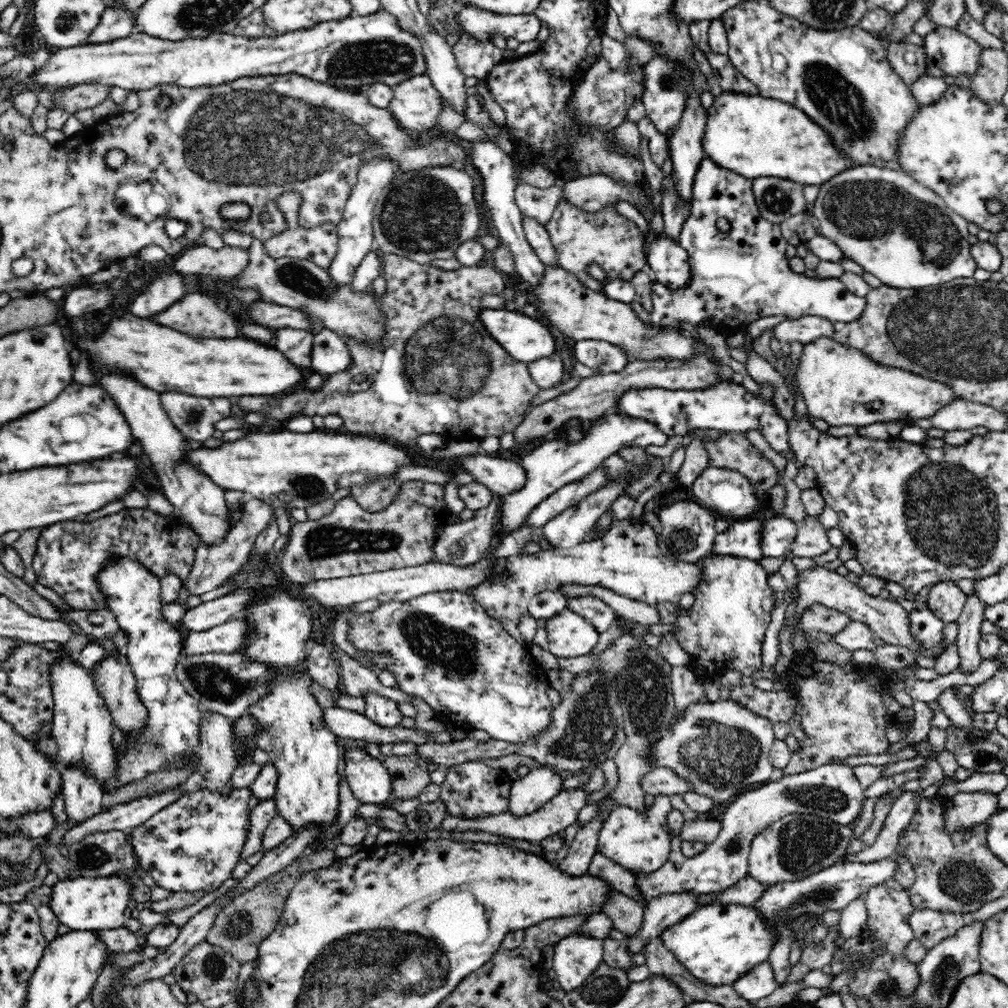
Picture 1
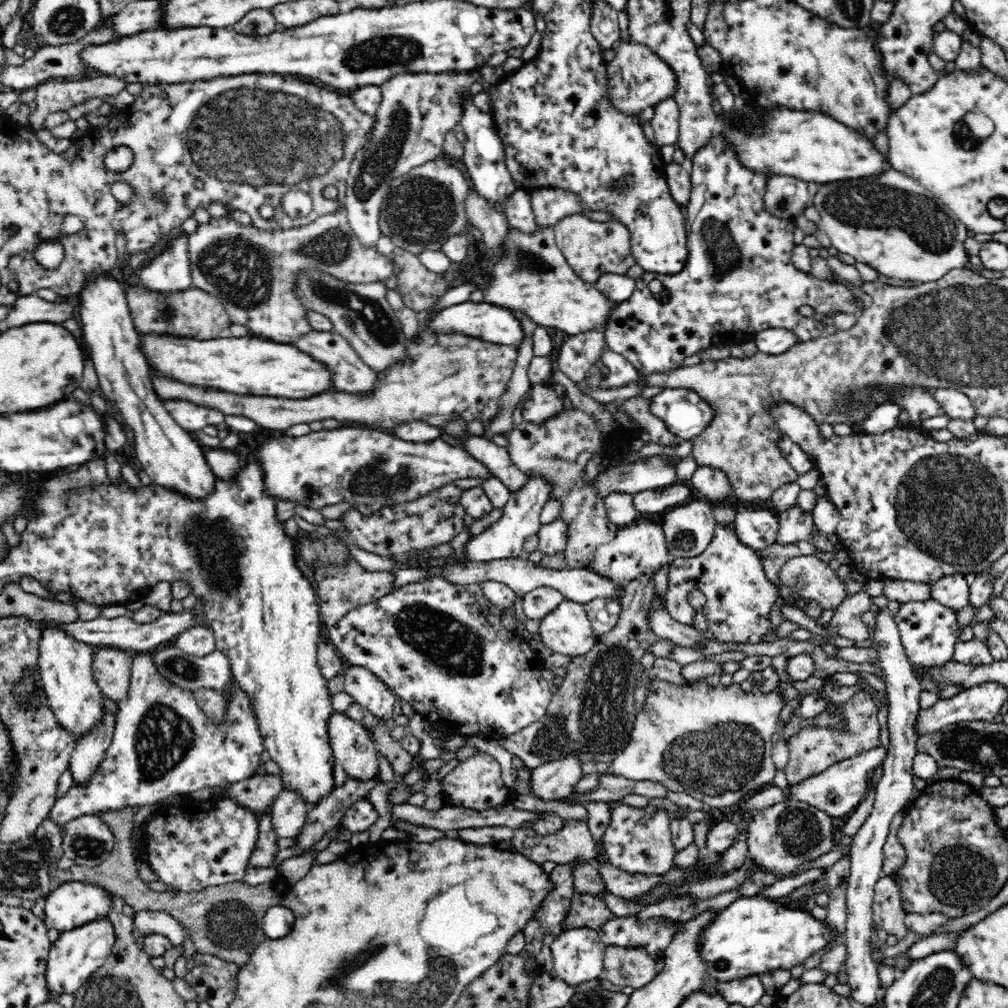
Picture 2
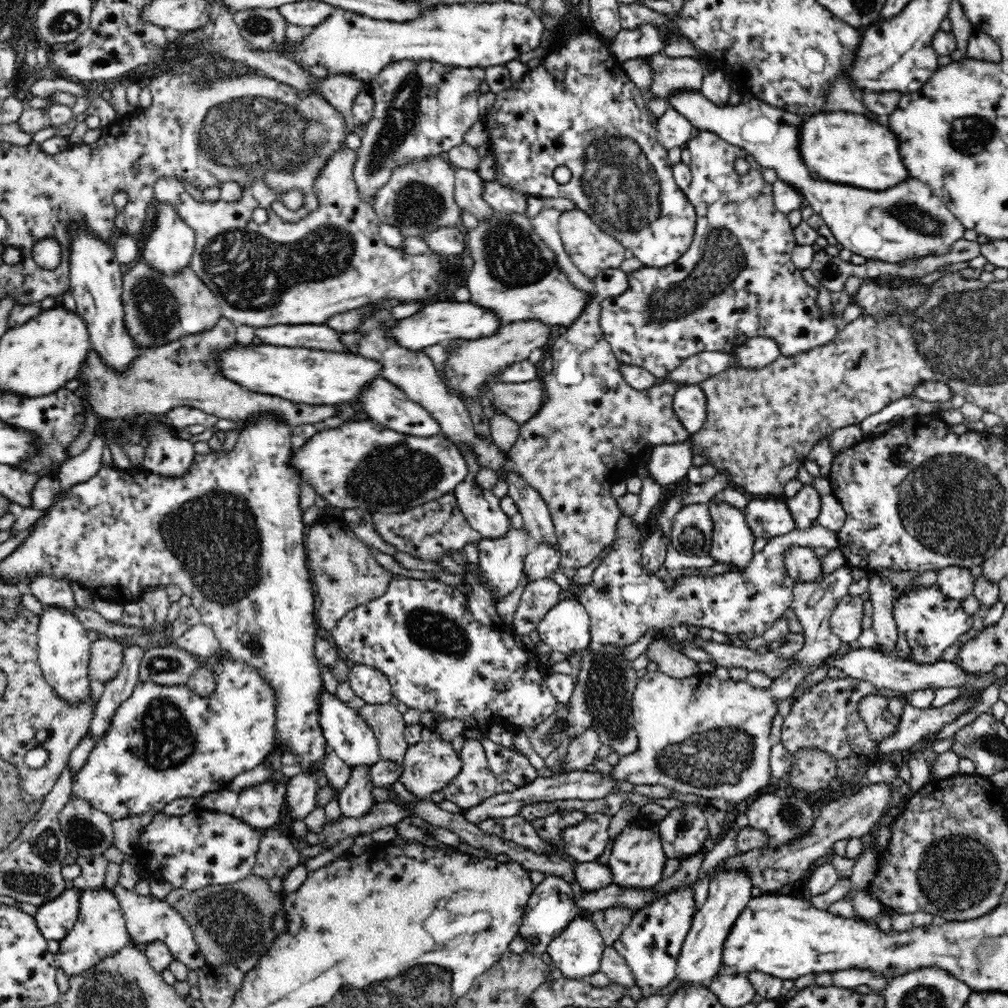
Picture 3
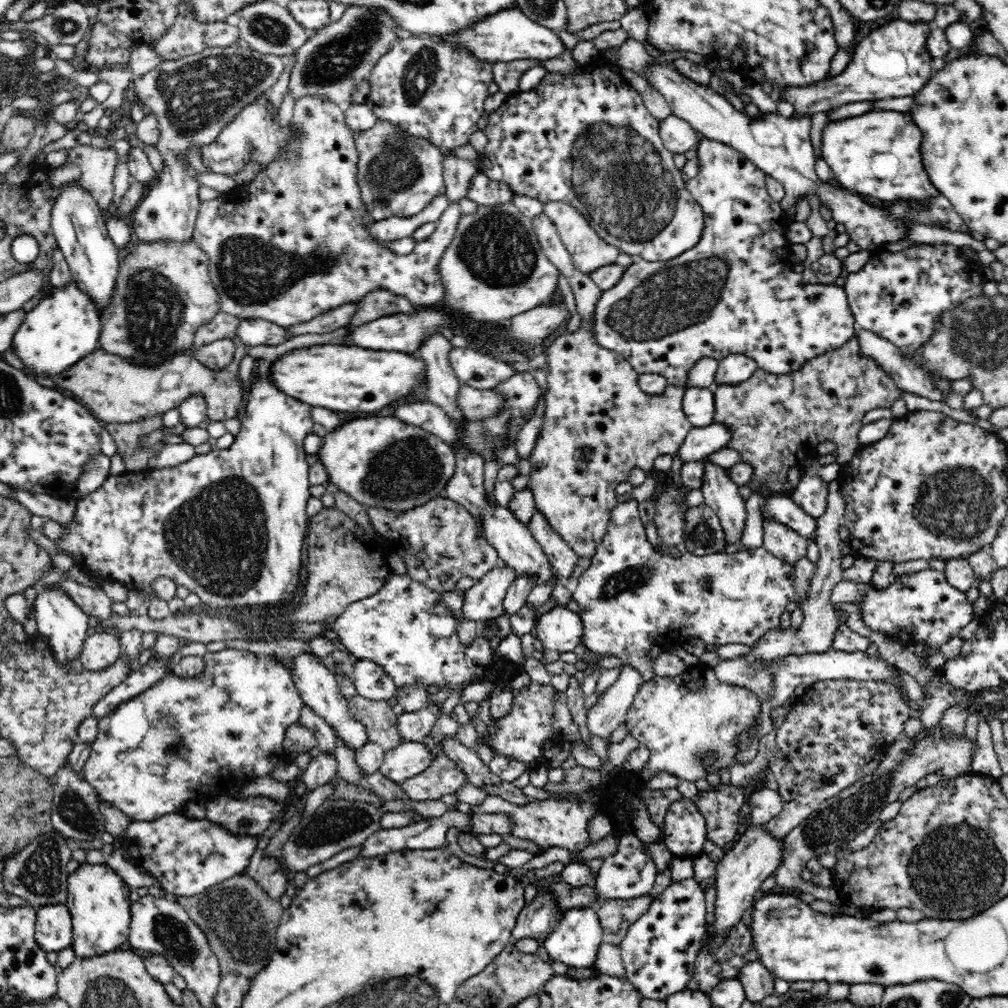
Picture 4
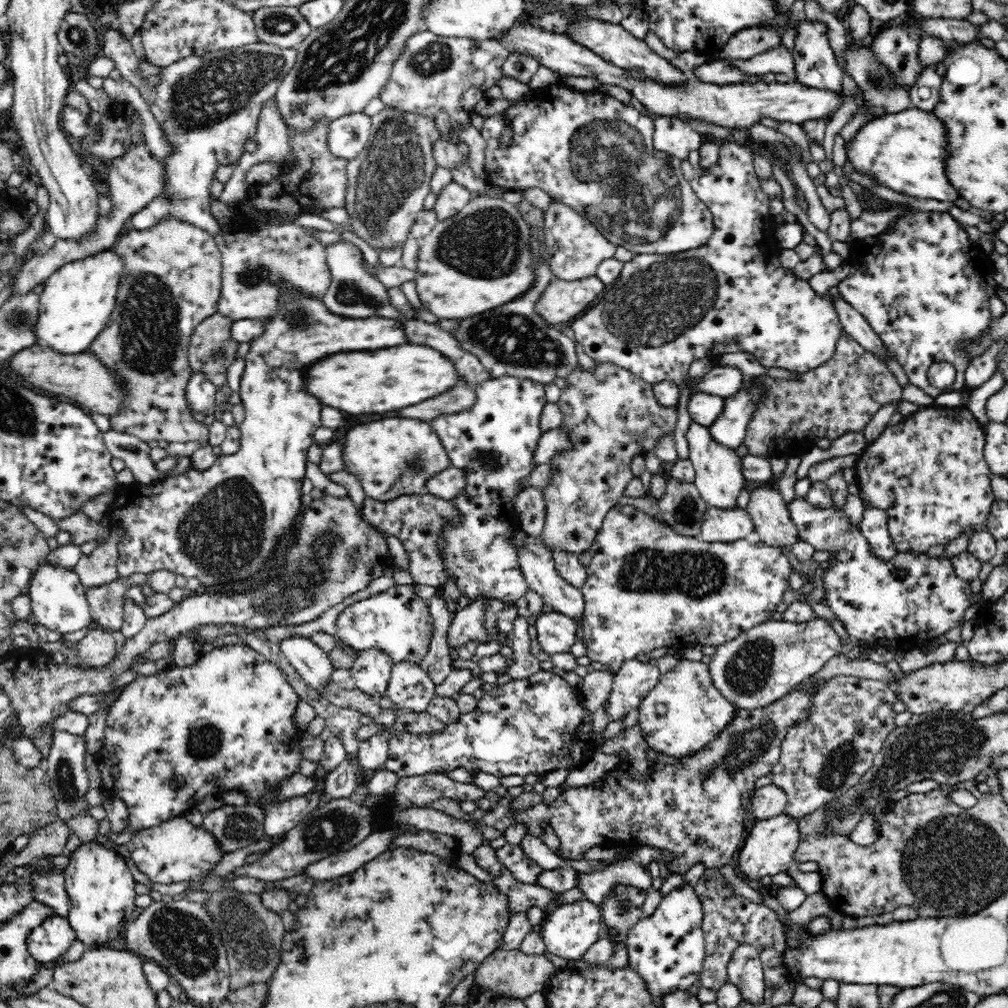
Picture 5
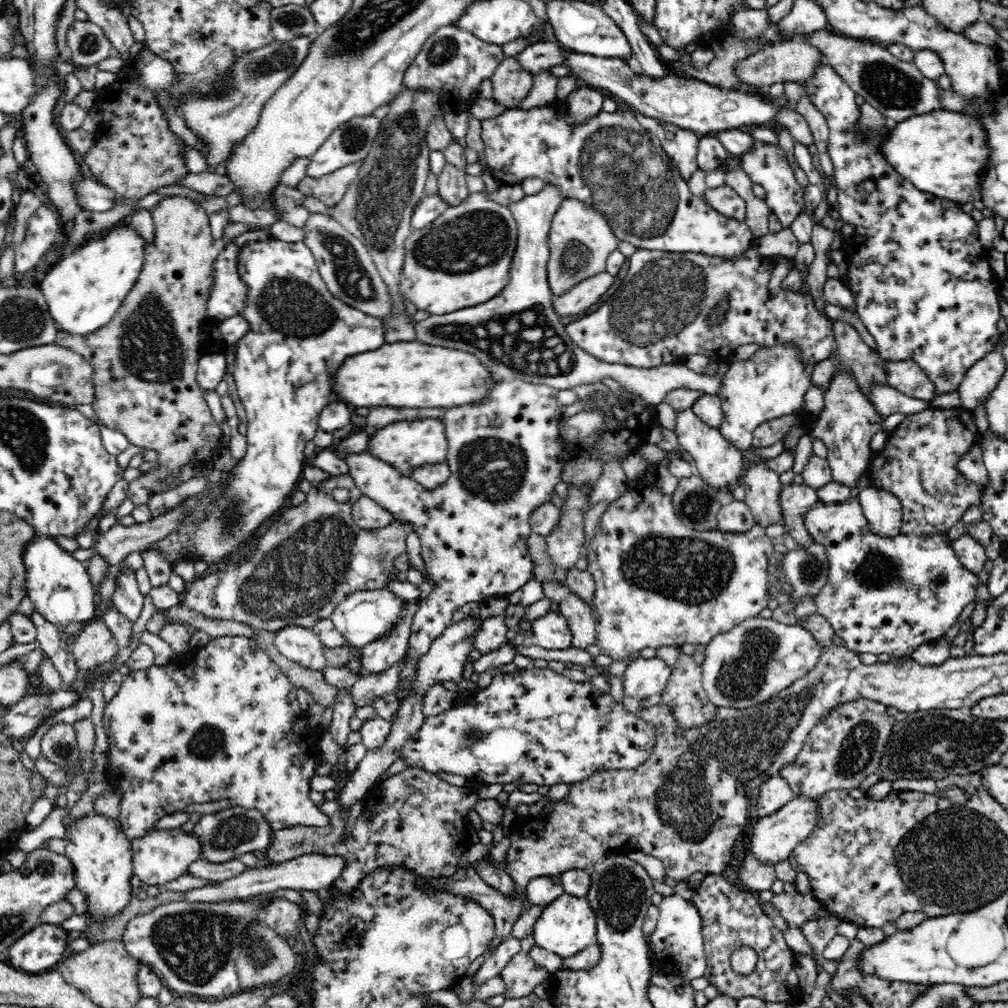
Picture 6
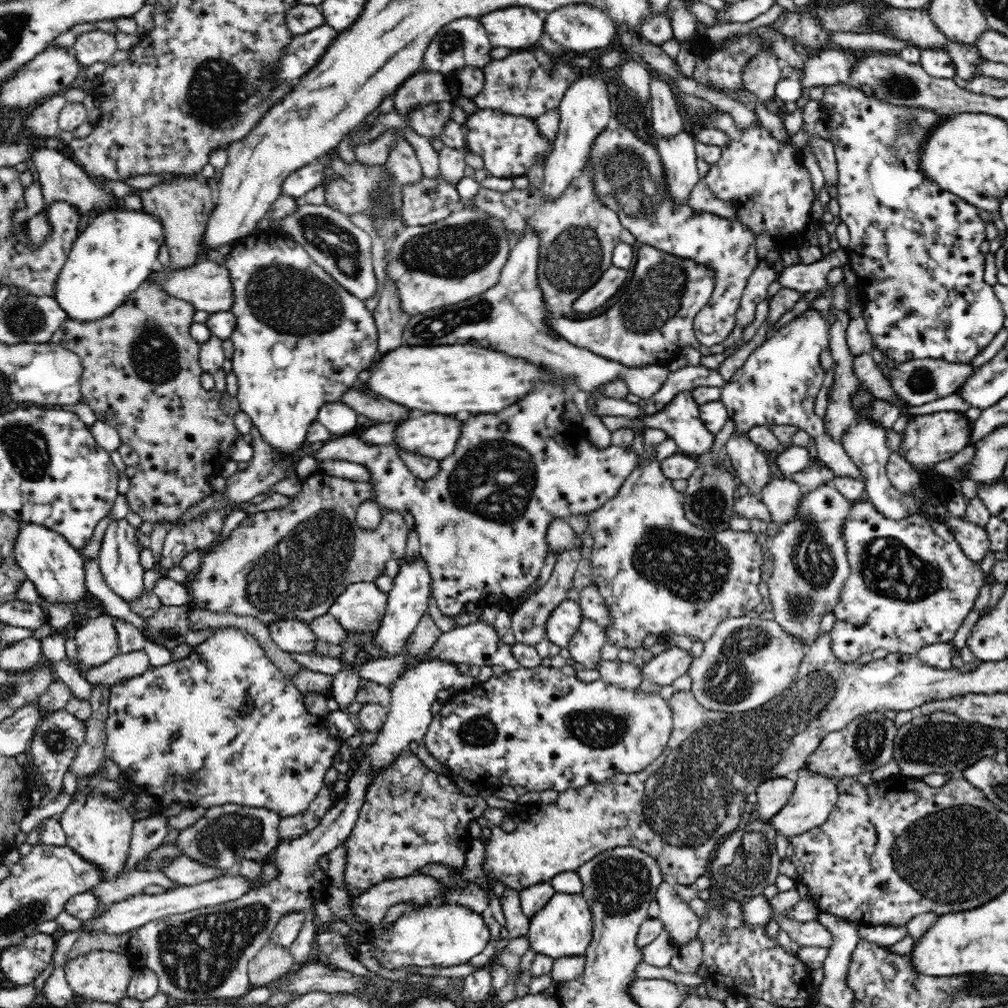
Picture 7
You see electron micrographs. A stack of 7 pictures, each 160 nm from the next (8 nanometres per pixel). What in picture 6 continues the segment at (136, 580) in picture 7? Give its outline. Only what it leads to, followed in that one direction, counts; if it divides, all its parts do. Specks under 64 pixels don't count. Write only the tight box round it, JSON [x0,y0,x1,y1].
[113,571,144,621]

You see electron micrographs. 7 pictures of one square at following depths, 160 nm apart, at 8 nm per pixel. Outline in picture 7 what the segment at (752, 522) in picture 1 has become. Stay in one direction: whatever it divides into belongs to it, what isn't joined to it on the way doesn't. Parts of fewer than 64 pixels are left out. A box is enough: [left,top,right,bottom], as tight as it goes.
[830,501,985,662]

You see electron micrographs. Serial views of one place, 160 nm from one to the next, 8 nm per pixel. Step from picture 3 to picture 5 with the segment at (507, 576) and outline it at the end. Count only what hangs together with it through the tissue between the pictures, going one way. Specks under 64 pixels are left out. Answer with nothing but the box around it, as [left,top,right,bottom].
[448,596,491,649]

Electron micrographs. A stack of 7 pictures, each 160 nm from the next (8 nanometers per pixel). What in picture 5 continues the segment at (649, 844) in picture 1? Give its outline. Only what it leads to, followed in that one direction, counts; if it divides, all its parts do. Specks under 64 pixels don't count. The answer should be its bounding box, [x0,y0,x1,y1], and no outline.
[577,857,652,908]

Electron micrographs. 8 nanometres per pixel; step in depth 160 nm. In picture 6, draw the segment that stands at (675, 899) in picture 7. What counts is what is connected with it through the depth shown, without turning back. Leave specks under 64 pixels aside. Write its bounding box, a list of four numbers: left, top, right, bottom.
[646,895,708,982]

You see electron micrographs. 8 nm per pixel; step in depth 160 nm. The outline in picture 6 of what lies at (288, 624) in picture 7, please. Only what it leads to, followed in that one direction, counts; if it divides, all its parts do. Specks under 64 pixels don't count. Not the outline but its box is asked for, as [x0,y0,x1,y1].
[273,626,328,670]

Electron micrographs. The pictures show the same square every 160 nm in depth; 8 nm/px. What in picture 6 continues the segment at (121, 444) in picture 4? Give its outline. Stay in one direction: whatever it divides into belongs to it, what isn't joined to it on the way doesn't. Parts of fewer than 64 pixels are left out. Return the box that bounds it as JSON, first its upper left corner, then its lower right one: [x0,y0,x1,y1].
[55,195,251,505]

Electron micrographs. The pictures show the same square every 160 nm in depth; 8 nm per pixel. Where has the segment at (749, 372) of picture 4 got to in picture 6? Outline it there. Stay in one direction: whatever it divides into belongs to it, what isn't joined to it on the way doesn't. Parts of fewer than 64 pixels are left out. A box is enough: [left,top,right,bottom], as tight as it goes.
[415,184,724,407]

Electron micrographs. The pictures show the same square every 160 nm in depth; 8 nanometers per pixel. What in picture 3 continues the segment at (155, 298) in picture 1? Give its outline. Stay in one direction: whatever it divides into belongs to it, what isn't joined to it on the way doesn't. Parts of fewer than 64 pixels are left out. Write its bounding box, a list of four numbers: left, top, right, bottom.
[140,206,195,277]

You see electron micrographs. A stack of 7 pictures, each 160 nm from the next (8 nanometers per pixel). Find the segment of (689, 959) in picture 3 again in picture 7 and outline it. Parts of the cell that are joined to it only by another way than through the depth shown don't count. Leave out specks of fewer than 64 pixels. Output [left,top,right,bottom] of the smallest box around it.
[766,769,838,840]

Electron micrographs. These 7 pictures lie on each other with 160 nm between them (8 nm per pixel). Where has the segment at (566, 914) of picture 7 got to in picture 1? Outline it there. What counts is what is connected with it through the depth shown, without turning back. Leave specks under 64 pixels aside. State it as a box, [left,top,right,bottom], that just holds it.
[553,934,603,992]

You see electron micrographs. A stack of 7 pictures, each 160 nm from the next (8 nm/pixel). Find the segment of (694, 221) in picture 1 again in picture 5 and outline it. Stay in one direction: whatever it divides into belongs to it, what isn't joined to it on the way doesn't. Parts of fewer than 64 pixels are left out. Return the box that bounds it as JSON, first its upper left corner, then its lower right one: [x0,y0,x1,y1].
[572,140,845,386]

